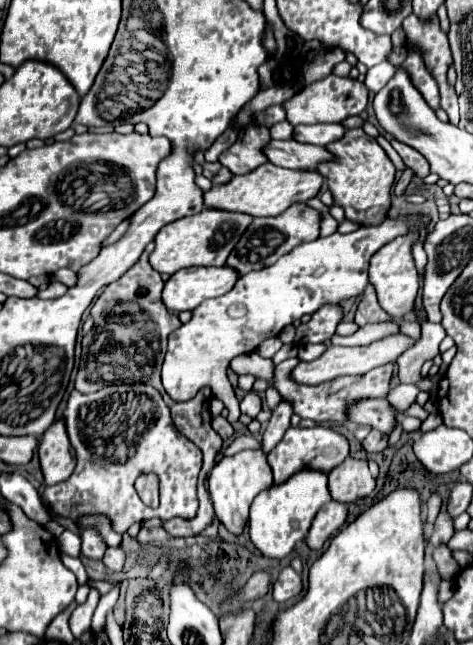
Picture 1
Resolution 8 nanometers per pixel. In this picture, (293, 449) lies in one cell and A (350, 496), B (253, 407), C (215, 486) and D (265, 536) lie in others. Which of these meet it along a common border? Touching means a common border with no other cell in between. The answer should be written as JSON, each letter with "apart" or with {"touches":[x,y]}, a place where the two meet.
{"A":{"touches":[338,465]},"B":"apart","C":{"touches":[270,469]},"D":{"touches":[301,471]}}

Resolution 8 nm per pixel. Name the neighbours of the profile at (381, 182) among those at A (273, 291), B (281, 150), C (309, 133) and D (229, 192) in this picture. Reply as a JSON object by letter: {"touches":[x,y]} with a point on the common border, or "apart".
{"A":{"touches":[374,224]},"B":{"touches":[327,159]},"C":{"touches":[337,139]},"D":{"touches":[320,175]}}

